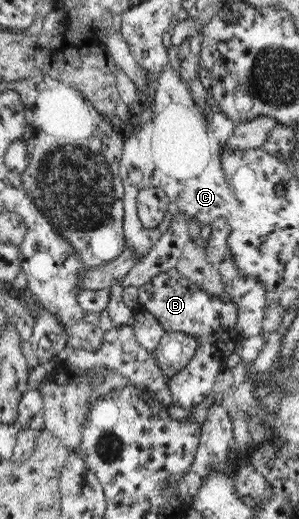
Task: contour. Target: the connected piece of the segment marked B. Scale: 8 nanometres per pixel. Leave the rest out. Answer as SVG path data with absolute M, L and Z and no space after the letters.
M173 273L153 277L138 293L142 298L141 306L153 314L165 332L185 333L199 341L194 359L190 361L188 368L178 372L175 380L169 383L173 409L180 414L188 413L213 394L225 366L241 354L243 337L236 329L237 306L227 298L226 293L215 295L210 288L203 290L188 278L178 280Z

